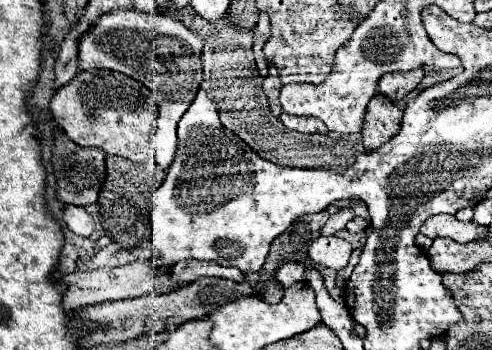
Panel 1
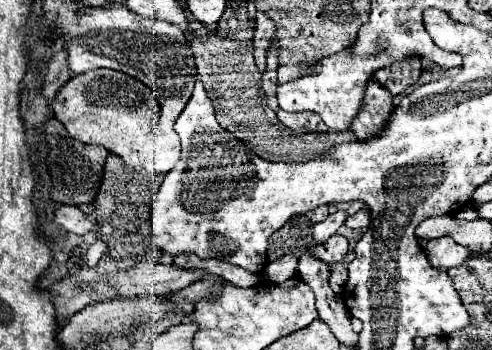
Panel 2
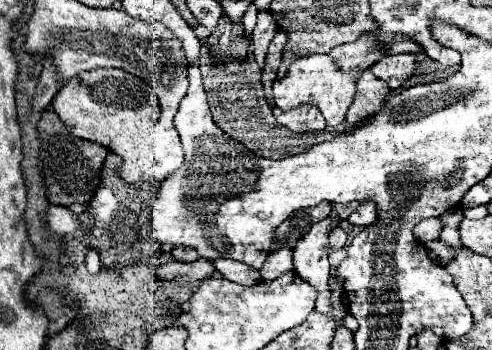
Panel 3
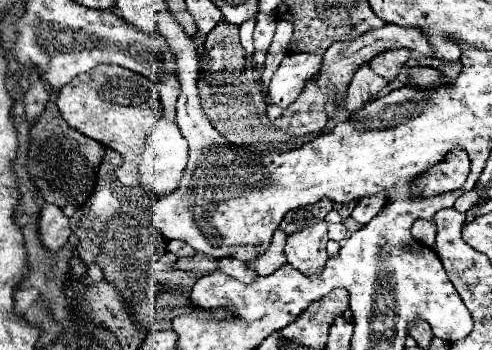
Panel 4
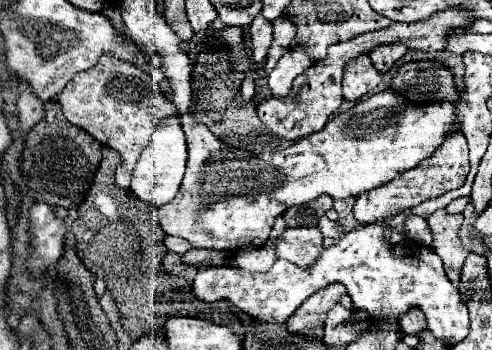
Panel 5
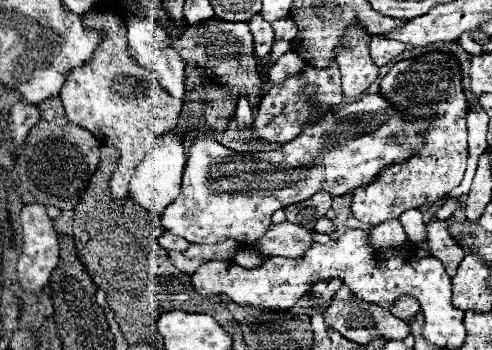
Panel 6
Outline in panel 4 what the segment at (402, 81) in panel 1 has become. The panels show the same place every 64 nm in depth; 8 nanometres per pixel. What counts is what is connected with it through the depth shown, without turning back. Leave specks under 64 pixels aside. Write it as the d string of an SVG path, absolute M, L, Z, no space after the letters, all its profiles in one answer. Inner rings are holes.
M400 48L400 50L392 50L392 52L382 52L380 56L374 56L370 60L370 68L384 76L386 80L394 80L400 74L400 68L404 66L404 62L410 58L410 50L408 48Z

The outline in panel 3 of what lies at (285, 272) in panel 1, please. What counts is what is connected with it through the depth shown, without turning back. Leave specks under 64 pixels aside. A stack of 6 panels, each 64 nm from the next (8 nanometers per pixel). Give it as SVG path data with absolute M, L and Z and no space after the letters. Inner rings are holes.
M280 246L276 248L276 252L268 254L266 262L260 268L260 274L264 280L272 280L272 278L278 278L280 272L286 272L290 268L292 268L292 254L288 248Z

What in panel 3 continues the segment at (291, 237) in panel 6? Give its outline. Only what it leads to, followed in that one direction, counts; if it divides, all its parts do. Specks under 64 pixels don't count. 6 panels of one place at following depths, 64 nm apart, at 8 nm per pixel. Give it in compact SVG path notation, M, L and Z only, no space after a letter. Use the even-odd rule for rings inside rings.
M324 218L316 222L310 232L296 240L296 248L292 248L292 262L294 270L300 278L310 282L318 290L318 300L316 300L316 310L322 314L332 312L332 302L330 302L330 290L328 290L328 256L324 254L328 248L328 234L330 228L334 228L338 222Z

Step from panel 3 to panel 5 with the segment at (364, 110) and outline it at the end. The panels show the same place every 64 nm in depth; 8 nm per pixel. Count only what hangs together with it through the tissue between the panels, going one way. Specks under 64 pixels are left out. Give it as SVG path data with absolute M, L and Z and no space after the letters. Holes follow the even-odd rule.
M360 54L356 58L352 58L346 68L344 68L344 80L342 80L342 88L344 88L344 98L346 100L358 100L364 94L368 94L372 88L378 86L380 82L380 72L376 72L372 60L368 54Z

